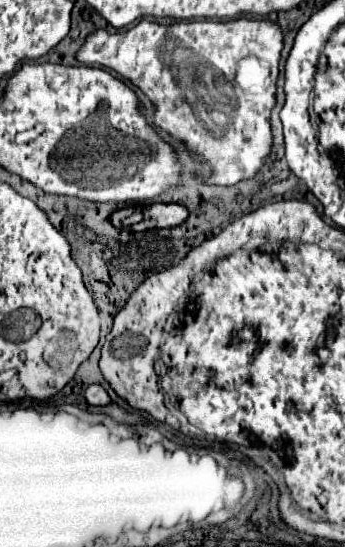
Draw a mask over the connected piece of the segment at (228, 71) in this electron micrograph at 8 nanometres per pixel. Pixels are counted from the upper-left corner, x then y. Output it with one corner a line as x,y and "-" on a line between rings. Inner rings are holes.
141,19
135,27
123,33
107,33
105,29
97,29
87,35
85,43
79,47
75,59
83,65
97,65
105,69
113,69
123,79
131,81
141,93
153,103
153,125
167,131
171,137
185,143
191,155
201,157
201,161
211,169
207,177
203,177
205,185
215,187
231,187
239,181
251,179
265,165
265,159
271,153
273,141
269,113
276,105
277,65
283,49
283,31
273,21
253,21
253,19
237,19
237,21
177,21
173,25
161,25
155,21
-
255,55
262,67
273,79
265,93
243,93
235,85
235,69
239,59

